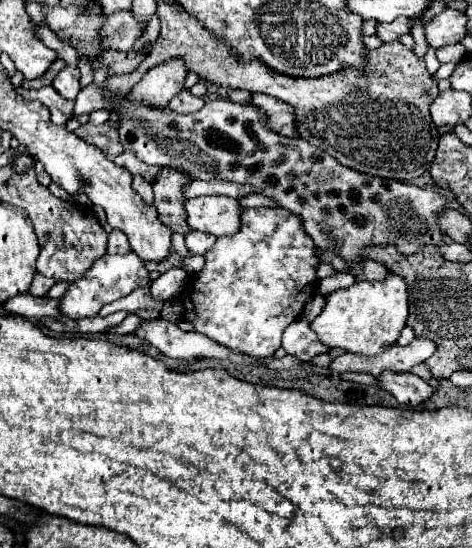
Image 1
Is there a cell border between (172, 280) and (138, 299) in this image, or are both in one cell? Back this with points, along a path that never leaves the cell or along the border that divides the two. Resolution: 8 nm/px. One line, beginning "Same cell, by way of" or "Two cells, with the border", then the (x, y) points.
Two cells, with the border (149, 287), (152, 298), (155, 298), (157, 301), (160, 302), (160, 304), (162, 304)

